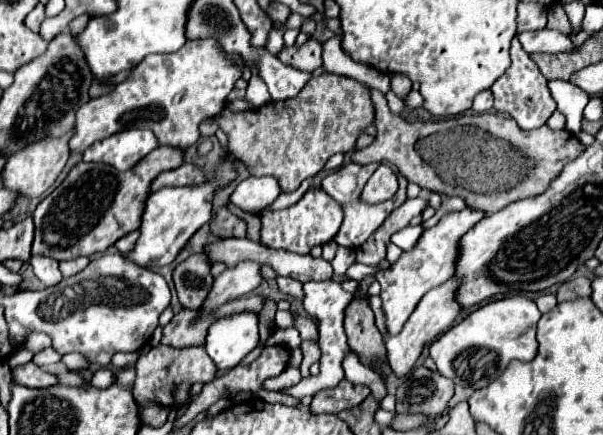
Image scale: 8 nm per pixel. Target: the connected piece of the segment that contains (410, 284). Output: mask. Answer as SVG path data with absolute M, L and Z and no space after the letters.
M471 208L443 216L433 228L423 232L423 236L419 238L419 242L415 244L413 250L403 252L399 262L395 262L393 266L389 266L387 270L381 270L377 274L377 282L381 284L381 300L383 300L381 308L385 312L387 338L399 334L405 320L411 316L411 312L417 308L419 300L429 290L433 290L435 286L441 286L443 282L447 282L453 276L455 260L457 260L457 242L483 216L485 216L483 212L471 210Z

